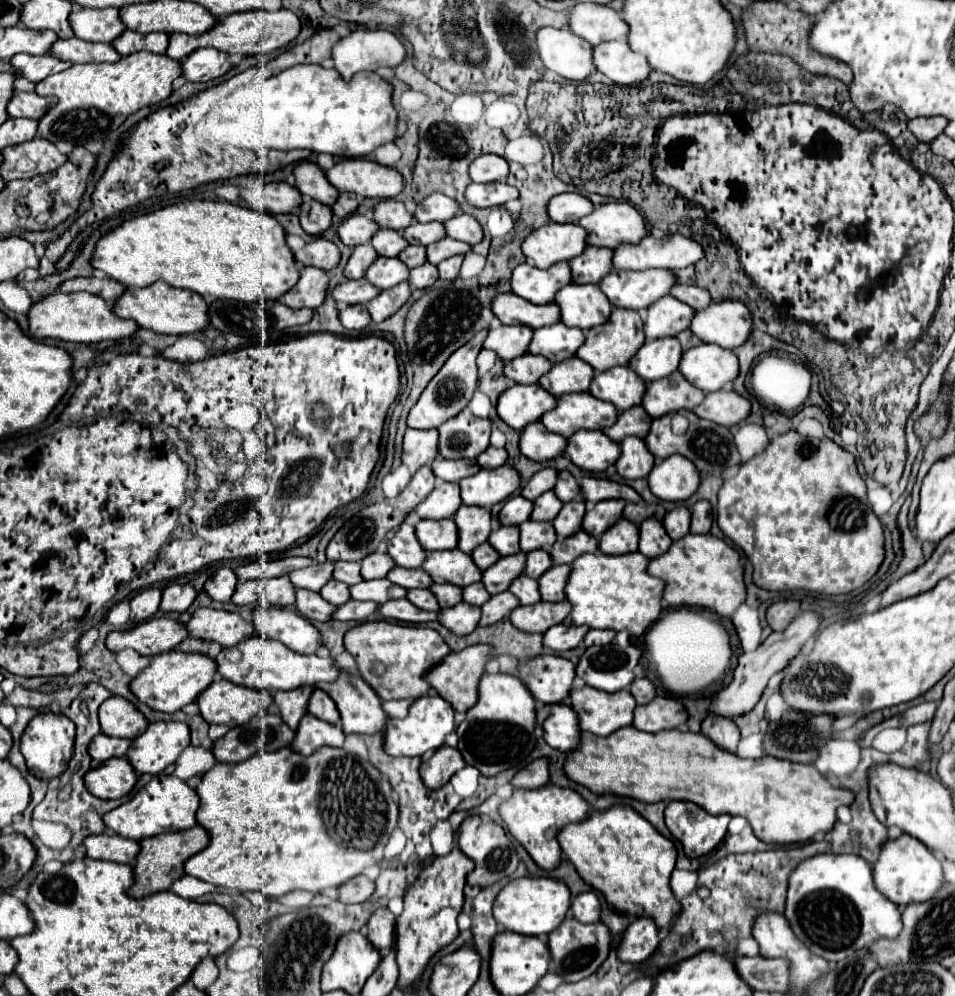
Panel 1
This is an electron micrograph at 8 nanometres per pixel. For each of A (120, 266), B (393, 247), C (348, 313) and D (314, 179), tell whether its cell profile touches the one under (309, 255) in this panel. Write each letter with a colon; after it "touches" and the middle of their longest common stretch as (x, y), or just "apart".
A: touches (295, 259)
B: apart
C: apart
D: apart

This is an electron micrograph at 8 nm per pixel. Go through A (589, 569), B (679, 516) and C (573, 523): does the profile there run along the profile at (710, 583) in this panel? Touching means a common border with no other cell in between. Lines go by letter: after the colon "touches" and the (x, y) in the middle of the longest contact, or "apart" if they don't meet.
A: touches (660, 579)
B: touches (681, 537)
C: apart

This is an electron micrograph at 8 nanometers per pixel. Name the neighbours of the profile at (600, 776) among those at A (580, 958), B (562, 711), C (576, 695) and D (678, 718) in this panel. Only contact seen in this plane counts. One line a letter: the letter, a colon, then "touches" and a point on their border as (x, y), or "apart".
A: apart
B: touches (576, 746)
C: touches (605, 735)
D: touches (657, 731)

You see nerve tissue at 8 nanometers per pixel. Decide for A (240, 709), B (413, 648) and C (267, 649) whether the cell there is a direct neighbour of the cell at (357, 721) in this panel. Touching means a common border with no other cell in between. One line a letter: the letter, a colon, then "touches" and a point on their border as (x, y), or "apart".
A: apart
B: touches (369, 685)
C: touches (329, 681)

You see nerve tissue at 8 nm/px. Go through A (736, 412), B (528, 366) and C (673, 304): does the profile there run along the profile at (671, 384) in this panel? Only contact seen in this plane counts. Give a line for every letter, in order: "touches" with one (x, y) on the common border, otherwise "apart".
A: touches (699, 404)
B: apart
C: apart

